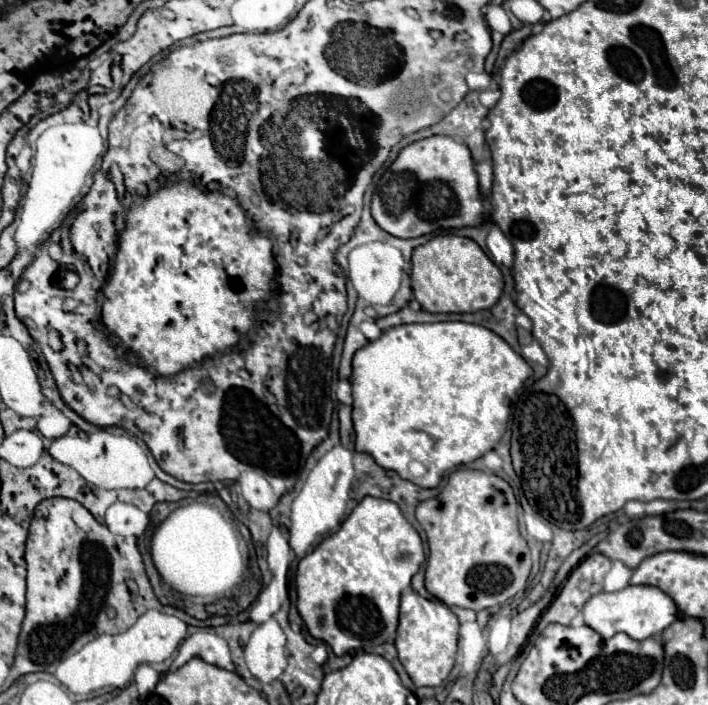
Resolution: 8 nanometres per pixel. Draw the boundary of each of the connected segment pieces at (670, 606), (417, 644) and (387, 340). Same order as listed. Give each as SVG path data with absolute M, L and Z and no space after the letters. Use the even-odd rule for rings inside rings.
M627 586L625 590L619 592L599 592L587 600L583 608L585 624L593 628L599 636L611 638L617 632L625 632L633 640L645 640L651 636L661 634L665 628L669 628L677 620L677 606L675 602L661 592L655 586Z
M417 592L401 596L399 628L397 628L397 654L415 686L439 686L451 672L457 656L459 620L443 602L431 602Z
M433 322L433 324L401 324L385 330L375 342L369 342L367 346L359 348L355 352L353 360L353 374L351 374L351 388L353 388L353 428L355 428L355 450L367 452L373 456L373 460L387 470L397 472L403 480L411 480L413 484L419 484L421 488L435 488L439 486L443 474L455 466L469 464L477 458L481 458L485 452L493 450L495 444L501 440L501 436L507 430L507 420L511 412L511 400L515 398L515 392L521 388L521 384L533 374L533 368L495 332L491 332L485 326L469 324L469 322ZM413 466L421 466L419 472L413 472Z

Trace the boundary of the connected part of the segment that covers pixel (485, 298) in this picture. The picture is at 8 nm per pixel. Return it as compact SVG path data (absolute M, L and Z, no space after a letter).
M439 234L415 248L413 268L411 268L411 288L427 312L477 312L491 308L503 292L501 270L487 258L471 238L455 234Z

